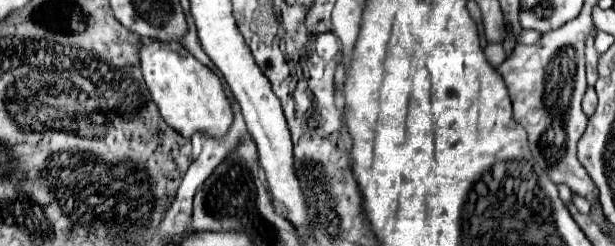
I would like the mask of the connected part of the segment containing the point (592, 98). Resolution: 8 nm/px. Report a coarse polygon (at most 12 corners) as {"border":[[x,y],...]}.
{"border":[[587,88],[583,98],[583,112],[593,116],[597,106],[597,94]]}

